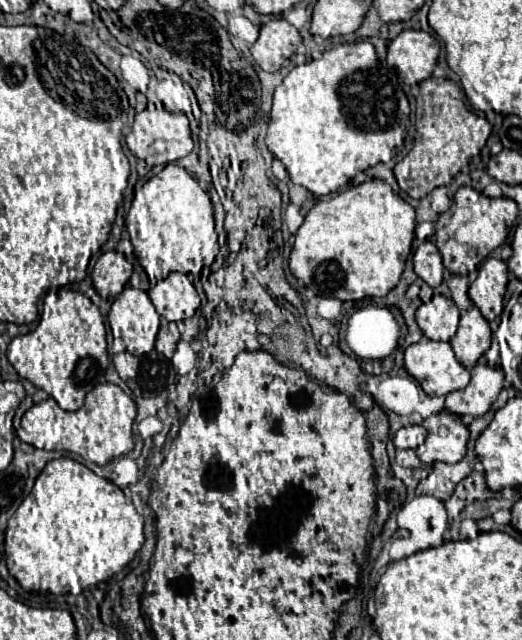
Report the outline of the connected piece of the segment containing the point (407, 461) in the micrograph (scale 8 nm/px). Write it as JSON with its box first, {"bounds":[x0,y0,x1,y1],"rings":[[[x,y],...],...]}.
{"bounds":[396,450,422,468],"rings":[[[398,450],[396,452],[396,462],[404,468],[420,468],[422,466],[422,462],[418,460],[414,450]]]}

